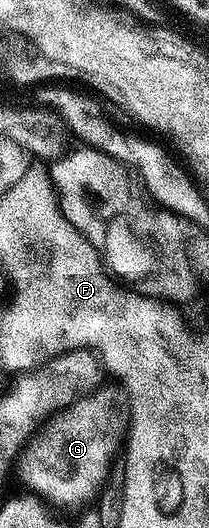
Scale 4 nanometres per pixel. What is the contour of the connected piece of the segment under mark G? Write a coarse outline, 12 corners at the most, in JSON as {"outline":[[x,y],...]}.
{"outline":[[106,385],[57,412],[20,456],[27,488],[77,508],[128,431]]}

